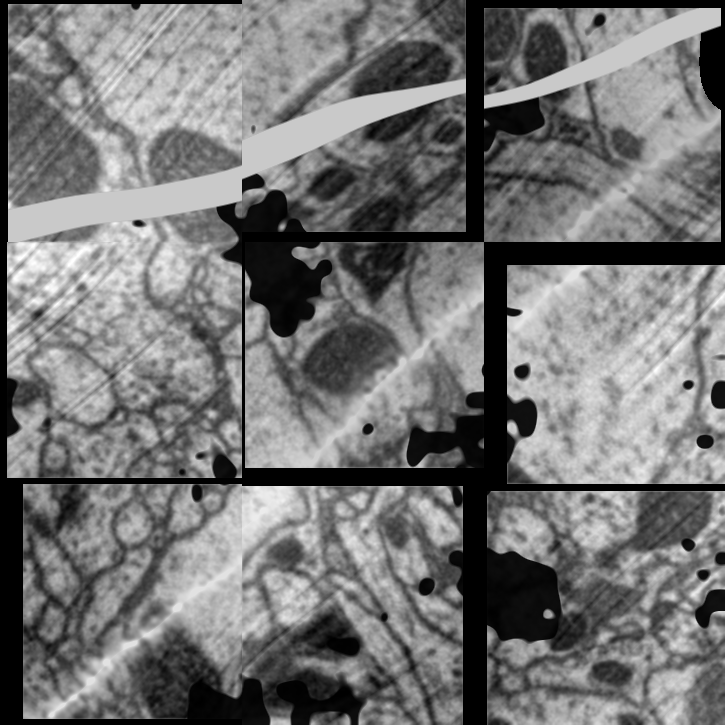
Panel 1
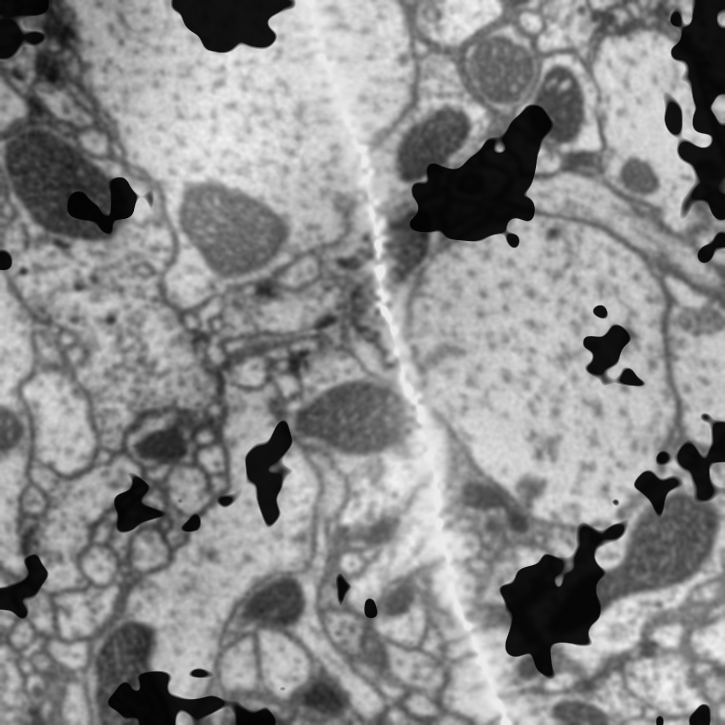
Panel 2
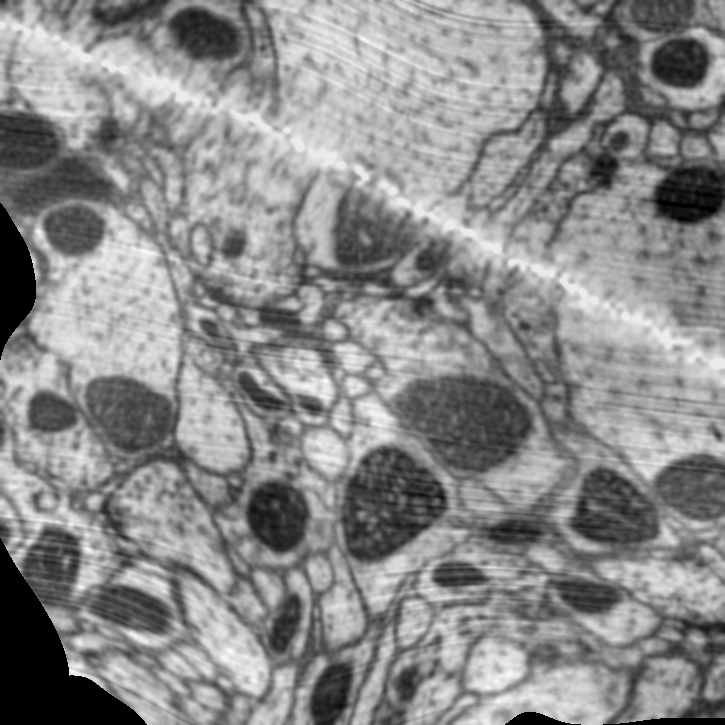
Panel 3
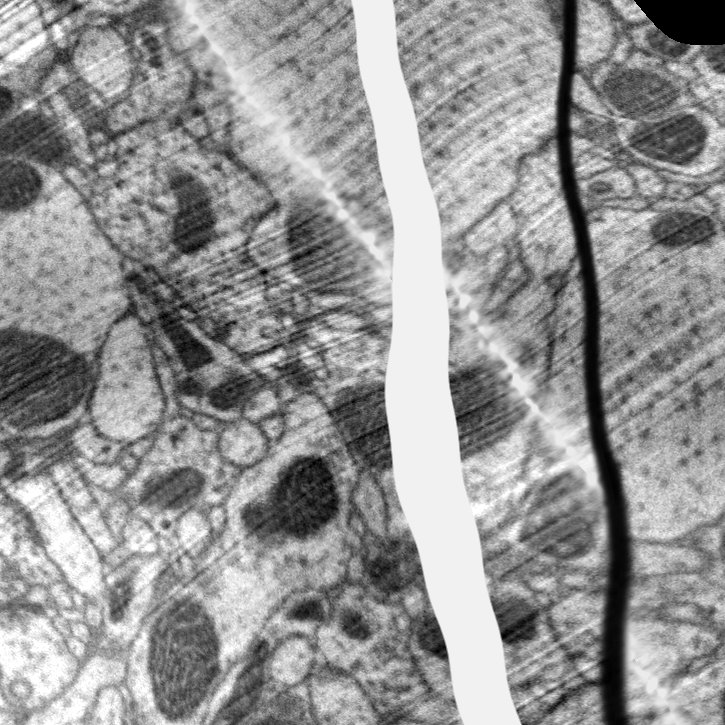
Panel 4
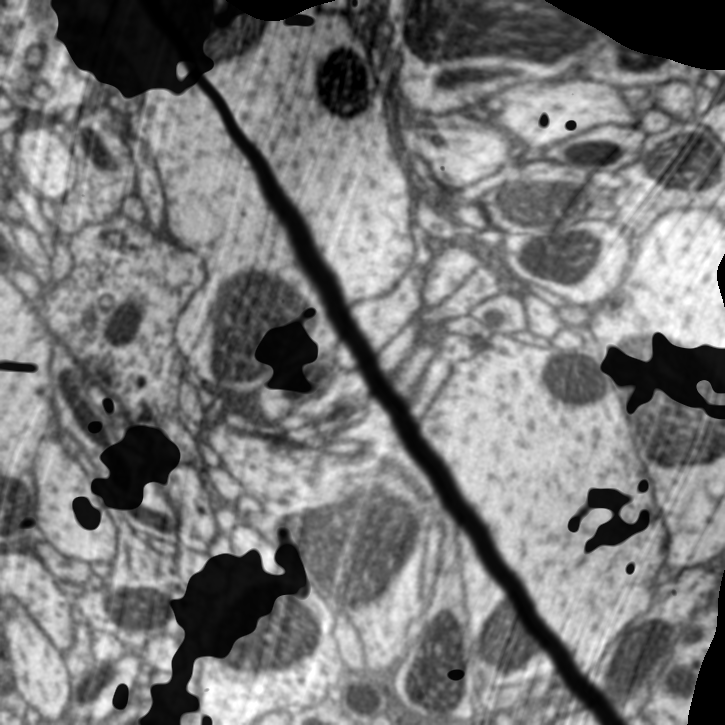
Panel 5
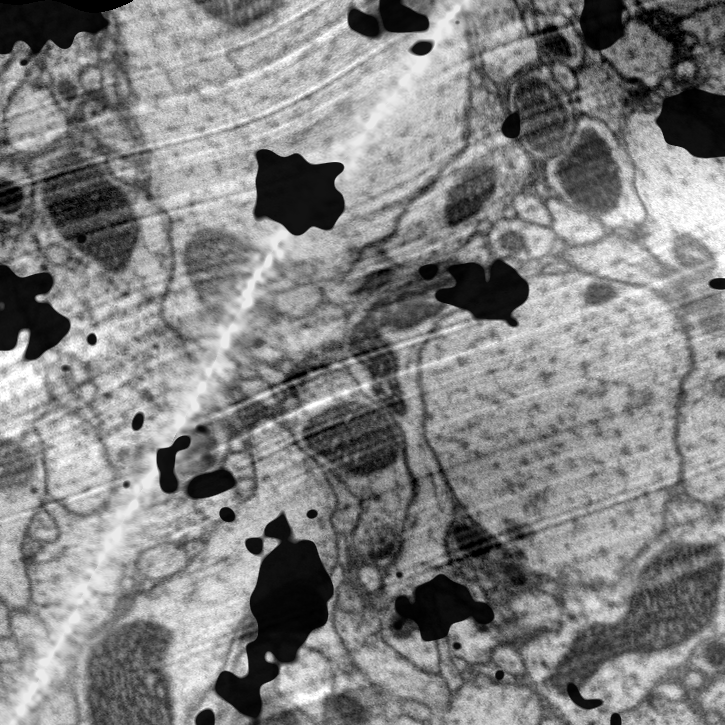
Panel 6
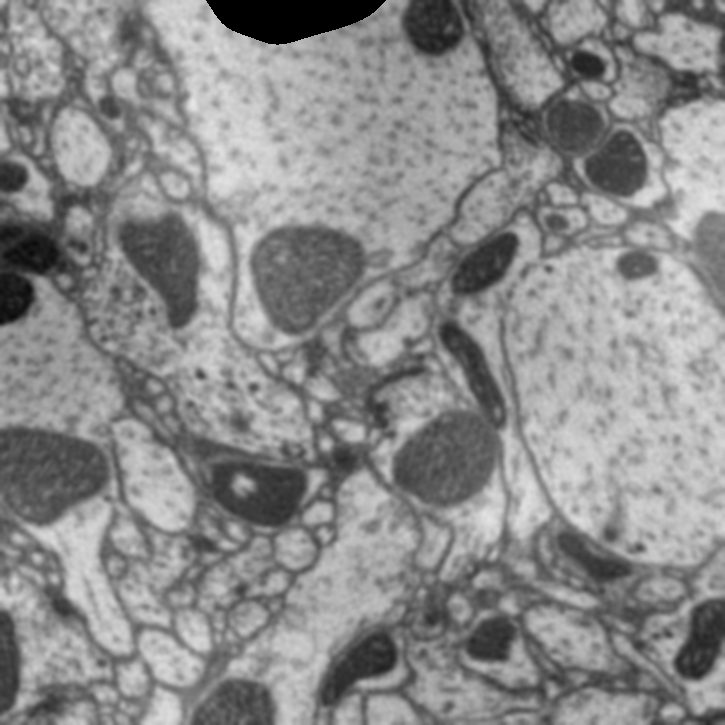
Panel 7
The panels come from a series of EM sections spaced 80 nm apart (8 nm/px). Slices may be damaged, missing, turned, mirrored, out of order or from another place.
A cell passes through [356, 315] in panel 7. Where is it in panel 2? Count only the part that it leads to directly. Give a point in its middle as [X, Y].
[309, 269]

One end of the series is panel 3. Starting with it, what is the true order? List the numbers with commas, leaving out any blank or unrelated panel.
3, 5, 4, 7, 6, 2, 1

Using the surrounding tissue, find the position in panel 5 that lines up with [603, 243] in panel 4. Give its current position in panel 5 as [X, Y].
[497, 377]

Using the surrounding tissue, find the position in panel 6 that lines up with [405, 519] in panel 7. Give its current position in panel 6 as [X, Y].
[323, 486]

